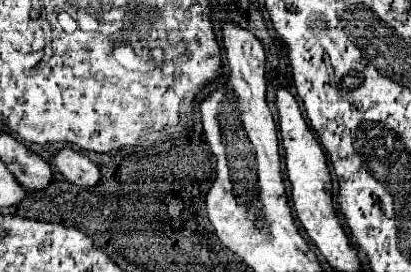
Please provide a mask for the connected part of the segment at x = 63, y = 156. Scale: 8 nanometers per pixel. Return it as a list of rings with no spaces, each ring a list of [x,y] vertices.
[[[63,148],[61,152],[57,152],[55,168],[69,182],[73,182],[77,186],[83,186],[83,188],[91,188],[91,186],[99,184],[99,180],[101,180],[99,168],[85,154],[81,154],[73,148]]]

